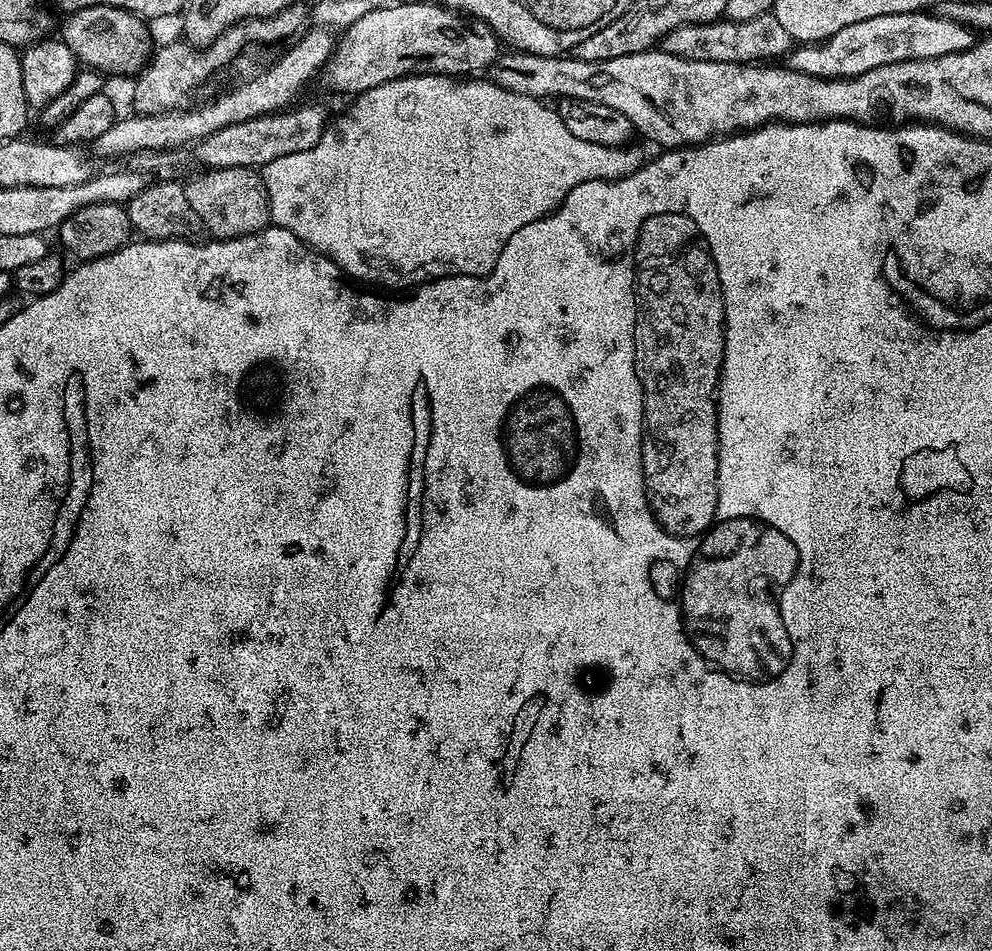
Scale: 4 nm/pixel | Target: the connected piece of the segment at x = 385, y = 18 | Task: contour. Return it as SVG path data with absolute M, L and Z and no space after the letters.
M399 2L388 9L372 10L344 29L340 37L323 65L322 77L334 91L351 94L403 76L468 78L483 73L502 52L501 41L496 39L490 26L443 8L438 2Z

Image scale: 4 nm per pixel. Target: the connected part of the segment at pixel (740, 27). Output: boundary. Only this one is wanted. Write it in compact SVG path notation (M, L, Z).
M773 14L750 18L749 20L730 20L721 18L711 24L687 24L670 30L662 41L663 51L674 54L678 58L697 60L698 62L726 62L727 64L751 65L753 62L776 62L779 56L787 57L793 51L794 41L788 31L781 27Z

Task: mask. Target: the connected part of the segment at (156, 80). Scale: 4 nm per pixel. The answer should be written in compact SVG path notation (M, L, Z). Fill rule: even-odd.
M294 2L278 10L278 14L273 16L263 16L260 20L243 20L241 24L230 26L217 40L212 40L201 48L187 42L168 44L165 48L157 47L151 53L148 63L135 77L137 80L132 88L131 111L141 116L152 116L156 112L191 109L205 99L203 96L208 92L208 83L223 68L230 67L247 50L248 44L272 44L283 36L295 37L305 31L309 22L309 5Z

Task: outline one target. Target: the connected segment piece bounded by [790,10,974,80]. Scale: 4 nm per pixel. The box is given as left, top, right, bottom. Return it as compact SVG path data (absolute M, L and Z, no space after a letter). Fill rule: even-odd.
M928 10L882 14L881 17L867 18L866 21L842 26L827 40L811 46L797 47L791 53L790 67L795 72L817 76L823 80L849 80L878 66L890 66L890 62L942 58L944 54L958 54L972 47L973 29L947 20L939 14L931 16L932 14Z

